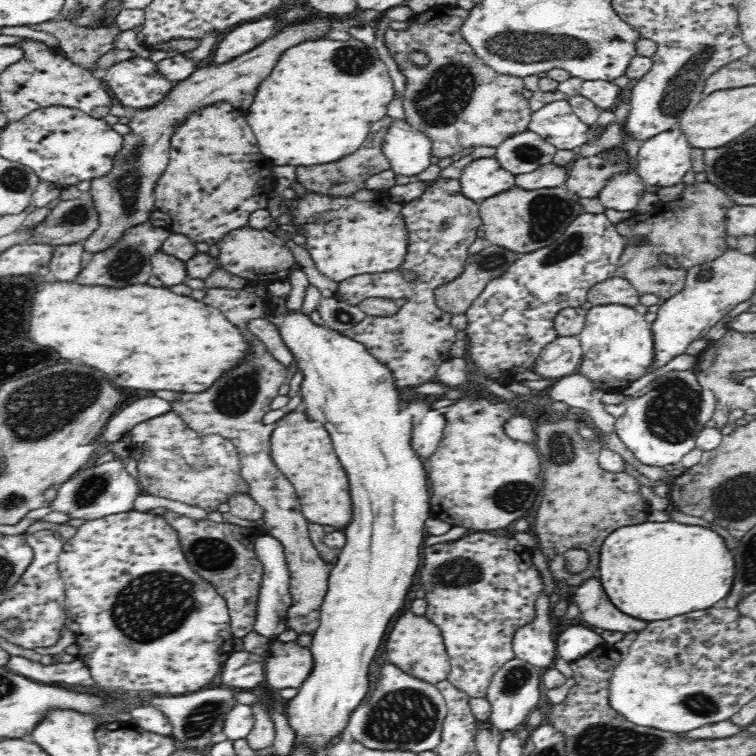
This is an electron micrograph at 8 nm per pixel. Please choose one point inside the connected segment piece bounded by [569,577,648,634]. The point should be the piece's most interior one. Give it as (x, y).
(597, 610)

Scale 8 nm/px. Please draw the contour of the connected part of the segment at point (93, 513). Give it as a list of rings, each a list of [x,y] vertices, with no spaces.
[[[122,440],[113,442],[111,453],[113,454],[111,460],[99,466],[78,470],[70,480],[63,482],[57,487],[57,497],[53,502],[50,501],[52,503],[50,507],[42,507],[28,512],[26,519],[40,521],[52,511],[62,511],[74,519],[83,518],[90,521],[134,511],[134,499],[138,494],[142,493],[142,489],[126,471],[129,458],[126,442]]]

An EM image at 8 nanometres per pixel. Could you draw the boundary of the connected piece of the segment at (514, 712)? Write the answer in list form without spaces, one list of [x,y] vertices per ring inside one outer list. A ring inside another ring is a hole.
[[[518,657],[509,660],[501,666],[492,677],[487,688],[486,698],[491,706],[491,712],[487,718],[498,730],[503,733],[516,729],[516,726],[524,725],[528,714],[538,708],[540,704],[540,677],[545,669],[533,667],[529,662]]]

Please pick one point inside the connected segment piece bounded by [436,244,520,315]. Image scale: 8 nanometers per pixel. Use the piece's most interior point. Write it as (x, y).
(456, 297)

